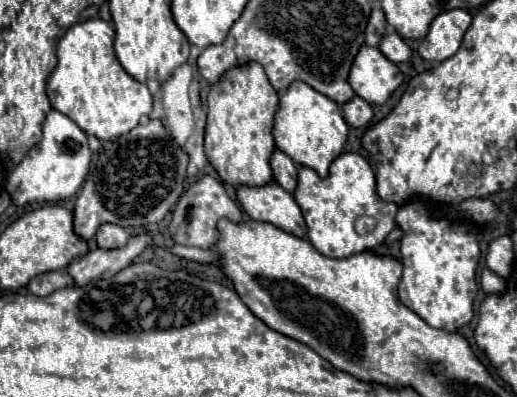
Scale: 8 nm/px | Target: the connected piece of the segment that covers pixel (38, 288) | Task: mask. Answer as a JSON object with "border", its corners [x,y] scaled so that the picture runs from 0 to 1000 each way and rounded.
{"border":[[[99,683],[99,688],[83,688],[83,693],[64,698],[52,718],[52,733],[72,748],[87,748],[110,728],[137,723],[137,718],[141,718],[141,703],[133,703],[133,693],[126,683]]]}

